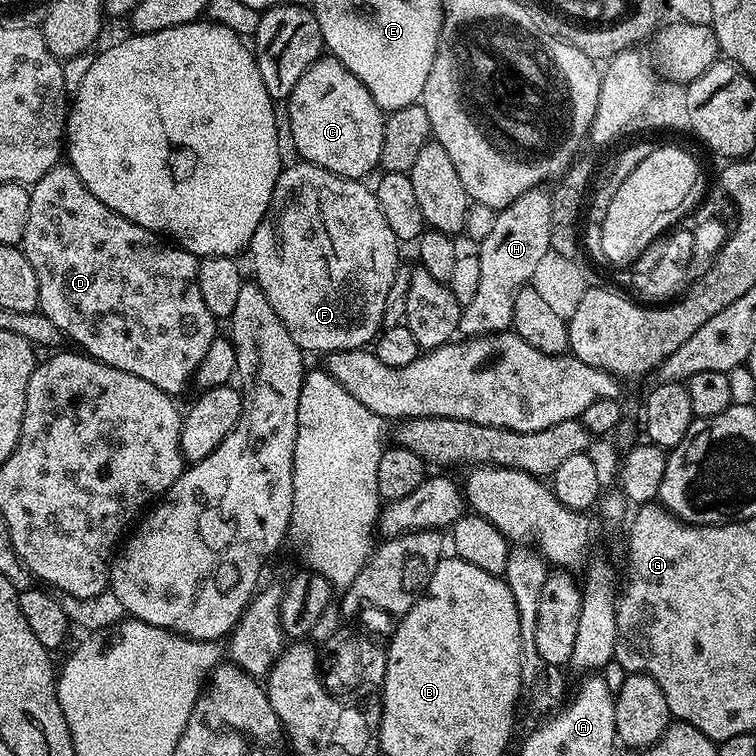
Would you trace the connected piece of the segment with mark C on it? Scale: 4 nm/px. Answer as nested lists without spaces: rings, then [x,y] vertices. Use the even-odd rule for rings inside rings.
[[[324,54],[313,62],[310,70],[306,70],[306,74],[302,74],[302,78],[298,80],[298,86],[294,86],[294,90],[288,95],[286,107],[292,144],[301,161],[317,164],[334,174],[359,181],[380,168],[385,113],[374,102],[370,90],[366,90],[360,79],[350,74],[350,70],[346,70],[346,66],[342,66],[342,62],[338,62],[335,56]]]

